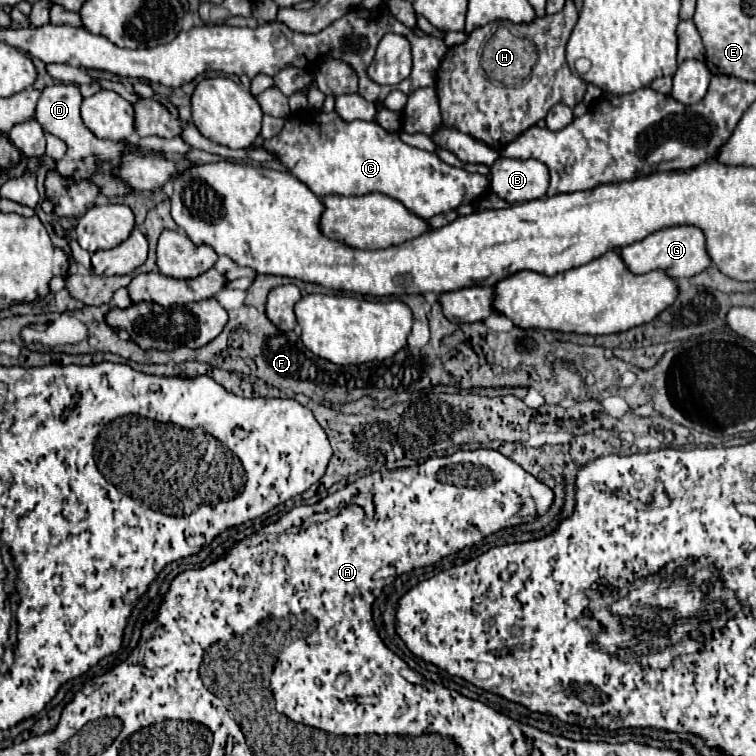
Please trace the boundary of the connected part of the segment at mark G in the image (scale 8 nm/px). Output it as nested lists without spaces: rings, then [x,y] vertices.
[[[672,226],[672,228],[658,230],[640,242],[624,246],[620,250],[620,256],[622,256],[624,264],[628,266],[628,270],[634,274],[646,274],[650,270],[660,268],[670,278],[690,278],[690,276],[696,276],[710,266],[710,258],[706,254],[704,234],[692,226]]]

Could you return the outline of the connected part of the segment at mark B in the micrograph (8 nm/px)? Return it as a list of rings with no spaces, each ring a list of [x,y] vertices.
[[[498,158],[490,166],[492,192],[510,204],[544,198],[548,190],[548,178],[548,168],[534,158]]]

